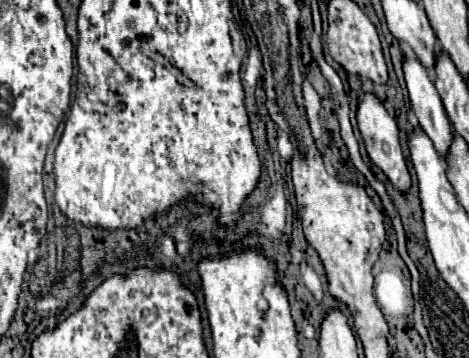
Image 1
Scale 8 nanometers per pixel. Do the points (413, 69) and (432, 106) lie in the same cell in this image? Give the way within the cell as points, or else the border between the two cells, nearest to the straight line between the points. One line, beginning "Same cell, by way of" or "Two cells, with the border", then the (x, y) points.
Same cell, by way of (428, 89)

